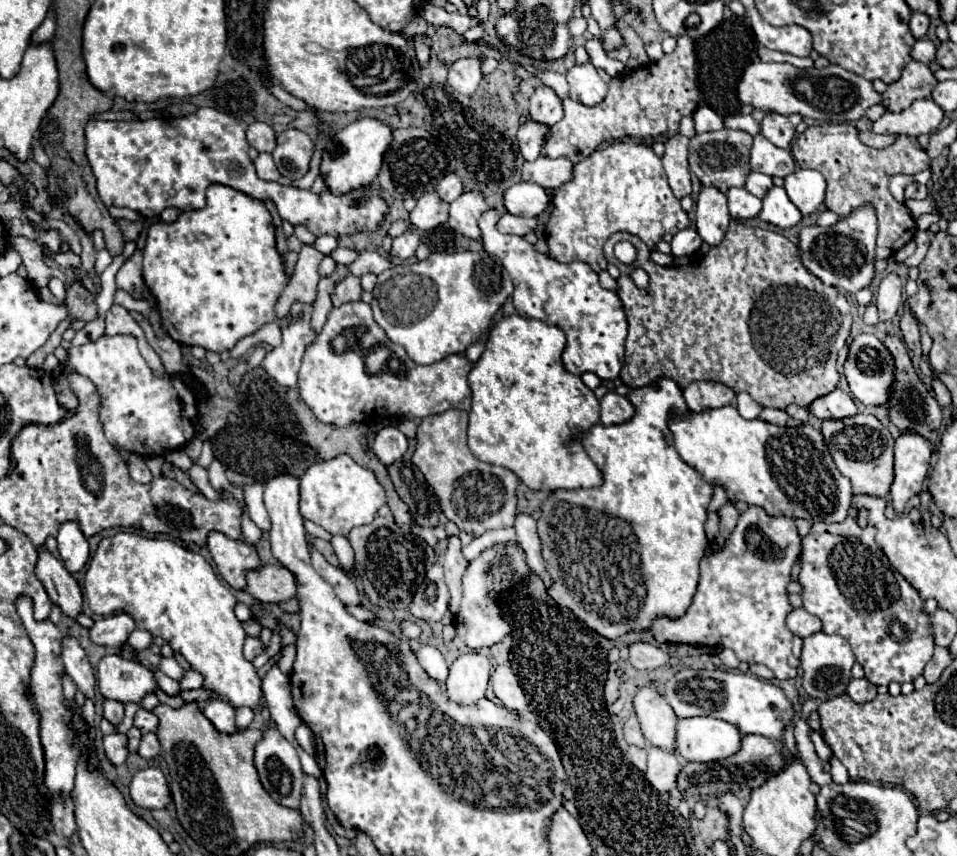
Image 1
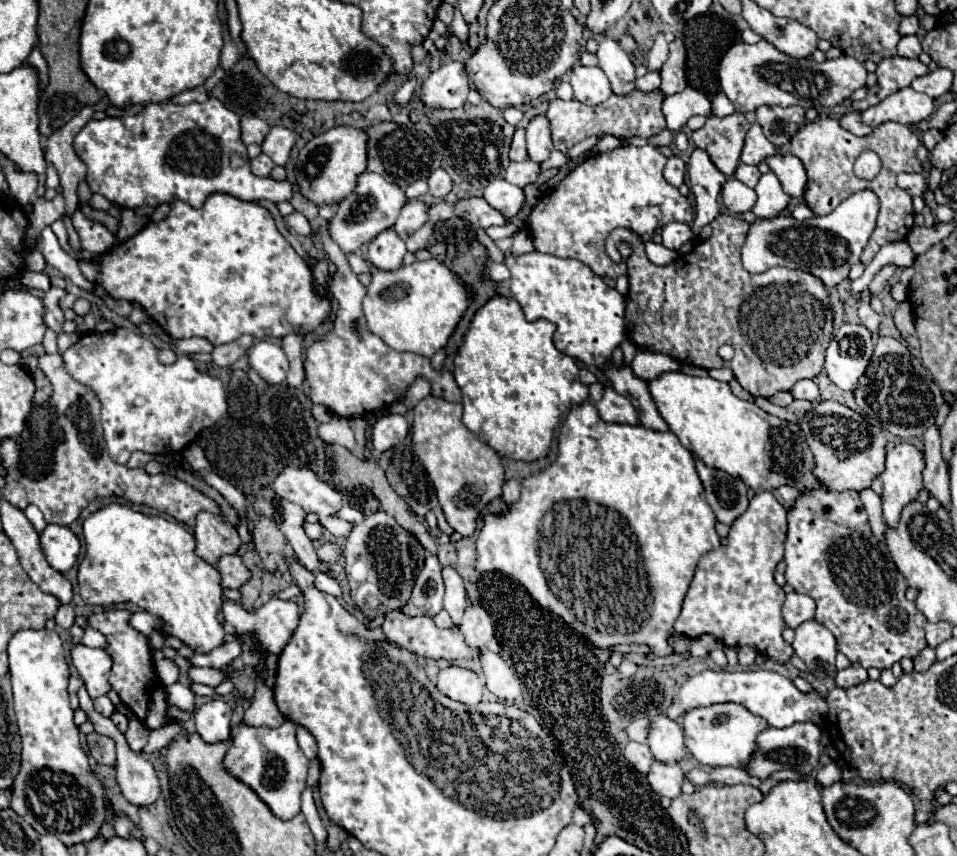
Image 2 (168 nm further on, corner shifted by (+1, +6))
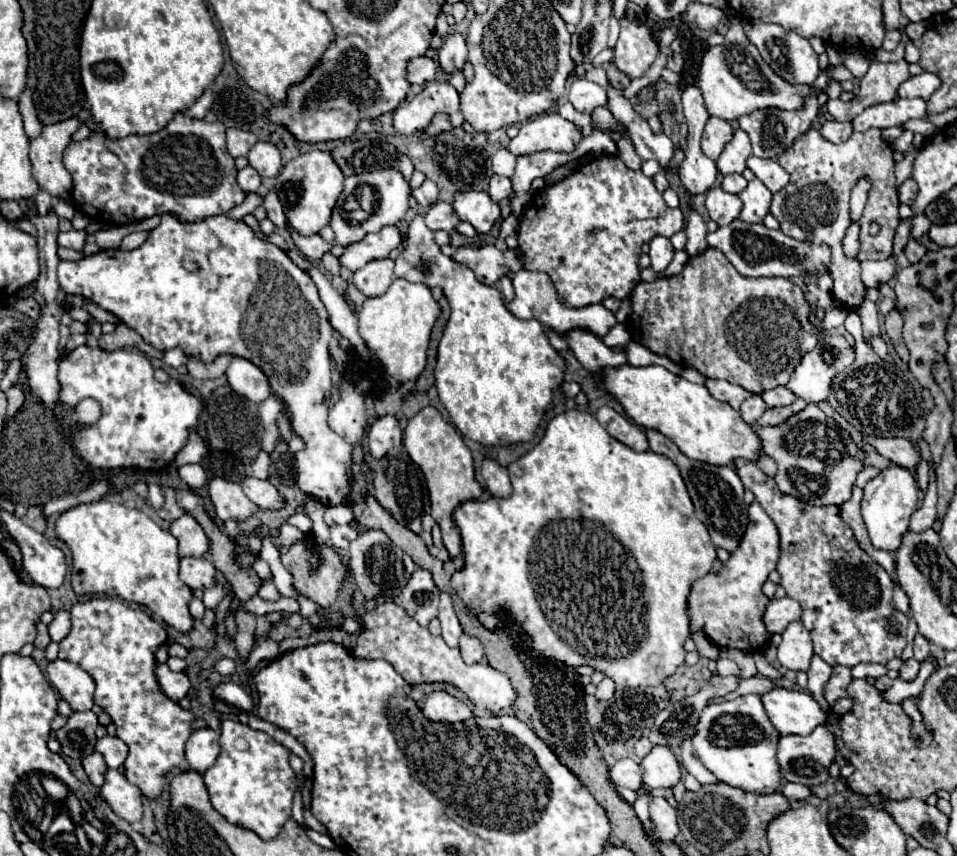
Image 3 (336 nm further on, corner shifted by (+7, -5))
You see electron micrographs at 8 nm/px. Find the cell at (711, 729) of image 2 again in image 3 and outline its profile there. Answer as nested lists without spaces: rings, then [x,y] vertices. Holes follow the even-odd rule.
[[[747,694],[733,700],[709,704],[693,736],[693,752],[717,780],[753,794],[775,794],[783,788],[783,774],[777,764],[779,732],[771,724],[761,694]]]

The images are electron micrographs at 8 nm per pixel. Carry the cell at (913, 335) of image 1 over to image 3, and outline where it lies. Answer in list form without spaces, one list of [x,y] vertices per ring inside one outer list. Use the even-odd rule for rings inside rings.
[[[891,310],[889,314],[887,314],[887,318],[885,318],[885,330],[887,330],[887,336],[891,338],[891,342],[893,342],[893,346],[895,346],[895,352],[899,354],[899,358],[903,360],[903,362],[907,362],[909,360],[909,350],[907,350],[907,346],[905,346],[905,342],[903,342],[903,336],[901,336],[901,328],[903,328],[903,316],[897,312],[897,310]]]

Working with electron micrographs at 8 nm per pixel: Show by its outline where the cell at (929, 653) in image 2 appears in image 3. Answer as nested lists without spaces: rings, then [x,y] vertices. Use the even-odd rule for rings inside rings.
[[[915,658],[905,660],[903,666],[899,668],[899,676],[901,676],[903,680],[907,680],[907,682],[915,680],[915,678],[917,678],[917,672],[919,672],[919,662],[917,662]]]

